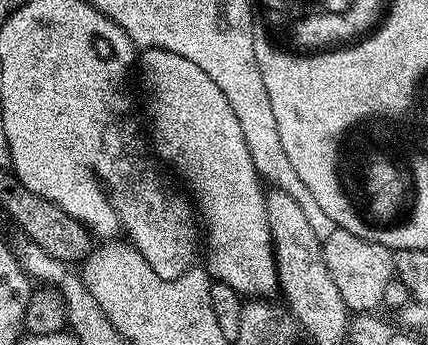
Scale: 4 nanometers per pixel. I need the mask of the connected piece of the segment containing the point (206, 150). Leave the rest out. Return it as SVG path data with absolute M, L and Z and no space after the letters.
M158 47L144 48L139 55L139 71L140 67L141 83L145 86L145 107L149 110L149 123L153 126L151 147L155 152L156 158L160 160L166 168L168 168L167 166L173 167L174 173L189 186L190 192L188 191L188 194L191 196L192 202L195 204L196 214L203 224L204 266L216 282L231 285L231 289L238 291L242 297L272 296L269 294L271 294L272 291L276 292L278 290L279 282L277 279L277 257L273 242L271 241L271 229L267 221L267 205L265 204L266 188L263 186L262 177L257 174L255 161L251 161L251 153L247 149L247 141L243 137L243 128L239 125L239 117L235 117L235 109L231 109L227 97L223 97L223 89L219 89L219 85L215 85L215 81L211 81L211 77L207 77L207 73L203 73L203 69L199 69L199 65L195 65L195 61L187 61L187 57L179 57L179 53L171 53L167 49L159 49Z

